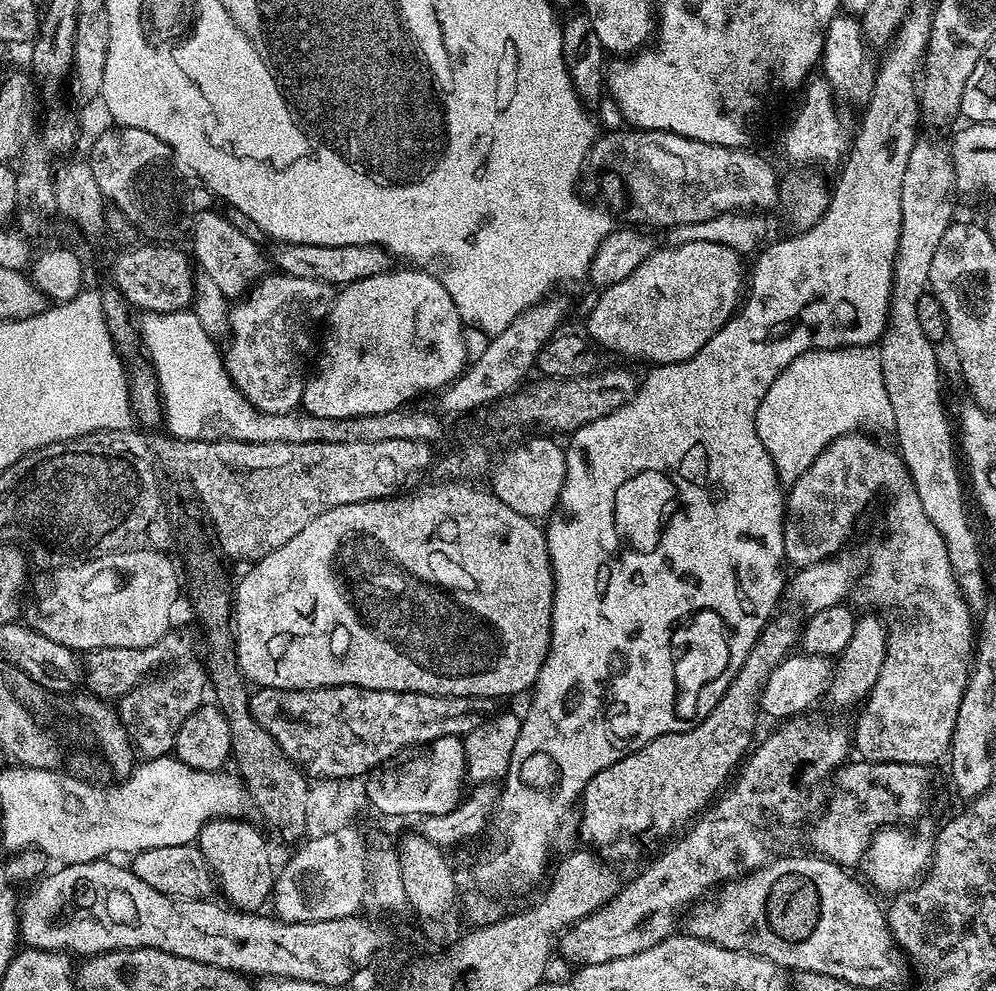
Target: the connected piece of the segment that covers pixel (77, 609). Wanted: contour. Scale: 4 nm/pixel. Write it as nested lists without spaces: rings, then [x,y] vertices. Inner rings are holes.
[[[134,550],[111,552],[81,564],[66,564],[51,573],[48,589],[36,600],[32,608],[31,627],[50,642],[71,648],[77,654],[87,654],[99,648],[145,648],[158,642],[170,631],[172,607],[176,604],[176,590],[180,580],[176,577],[176,564],[163,552]]]

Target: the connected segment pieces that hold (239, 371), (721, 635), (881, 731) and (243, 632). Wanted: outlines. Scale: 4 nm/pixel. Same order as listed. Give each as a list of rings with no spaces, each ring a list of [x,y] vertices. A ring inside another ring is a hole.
[[[268,274],[251,285],[247,295],[231,305],[226,336],[228,349],[224,348],[222,352],[224,371],[231,378],[232,385],[256,411],[266,412],[270,416],[282,416],[295,413],[301,407],[306,379],[304,363],[307,362],[308,351],[312,348],[312,335],[315,334],[316,327],[318,332],[327,321],[333,299],[333,285],[326,282],[314,282],[314,278]]]
[[[700,604],[700,608],[688,608],[688,612],[680,612],[674,624],[668,624],[668,672],[672,672],[672,696],[685,691],[683,669],[692,680],[698,680],[700,688],[706,690],[712,680],[725,680],[724,675],[730,667],[730,626],[724,620],[724,612],[716,612],[716,608],[708,608],[708,604]]]
[[[851,432],[849,436],[838,437],[834,442],[830,442],[830,446],[826,446],[826,450],[822,450],[822,454],[818,454],[818,458],[814,458],[814,462],[808,467],[806,474],[802,474],[787,489],[784,506],[784,559],[789,565],[796,564],[792,566],[802,569],[811,564],[817,564],[819,560],[827,560],[829,556],[837,555],[843,549],[840,547],[847,542],[848,535],[851,534],[852,527],[856,524],[856,519],[863,514],[864,507],[875,496],[885,496],[888,499],[888,509],[884,512],[884,537],[881,538],[880,545],[873,550],[868,564],[866,560],[866,567],[854,585],[854,600],[856,596],[857,602],[864,607],[864,610],[878,614],[888,631],[886,634],[886,662],[882,662],[882,674],[878,678],[878,682],[874,682],[871,692],[868,693],[859,709],[861,712],[860,717],[856,720],[856,732],[854,728],[854,748],[855,751],[856,748],[860,751],[857,753],[863,759],[873,760],[873,762],[902,762],[903,764],[932,766],[935,760],[943,761],[947,757],[948,747],[952,745],[954,722],[958,722],[958,706],[962,702],[962,694],[968,685],[970,659],[974,654],[974,612],[968,607],[968,603],[964,601],[964,596],[960,592],[956,575],[950,566],[950,558],[946,554],[946,542],[942,538],[942,534],[938,534],[938,530],[934,530],[930,518],[926,518],[926,510],[922,510],[922,502],[918,502],[914,482],[910,478],[908,467],[904,465],[903,458],[895,447],[887,448],[886,445],[879,444],[876,440],[879,439],[860,432]]]
[[[444,482],[448,484],[436,484],[425,492],[416,492],[413,496],[401,495],[399,498],[387,500],[367,500],[366,502],[354,502],[346,506],[334,506],[334,510],[326,510],[326,514],[318,514],[310,526],[306,526],[300,533],[294,534],[286,546],[278,546],[270,554],[261,556],[251,565],[252,568],[237,584],[234,584],[232,592],[232,615],[230,627],[232,630],[232,646],[236,650],[237,665],[245,681],[256,688],[277,688],[278,690],[298,690],[299,688],[333,688],[343,684],[352,684],[355,688],[369,688],[370,690],[394,690],[395,692],[421,692],[422,694],[434,694],[435,696],[516,696],[519,692],[527,693],[535,685],[538,678],[538,670],[542,670],[542,662],[546,662],[548,647],[552,641],[552,599],[554,598],[554,578],[552,577],[552,563],[548,553],[548,538],[543,527],[528,516],[518,514],[518,510],[510,510],[506,502],[502,502],[490,490],[479,492],[471,488],[468,482]]]

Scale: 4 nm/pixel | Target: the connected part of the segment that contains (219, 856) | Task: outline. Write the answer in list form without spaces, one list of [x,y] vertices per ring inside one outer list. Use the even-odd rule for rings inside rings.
[[[244,818],[207,820],[200,830],[198,847],[212,870],[218,892],[225,896],[231,907],[245,912],[256,912],[269,903],[274,883],[274,867],[268,857],[268,844],[264,836]]]

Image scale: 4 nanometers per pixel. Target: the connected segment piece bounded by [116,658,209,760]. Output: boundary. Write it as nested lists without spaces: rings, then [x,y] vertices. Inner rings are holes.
[[[191,658],[153,674],[143,680],[134,690],[121,696],[116,704],[118,717],[132,741],[132,747],[144,760],[167,756],[173,751],[179,727],[190,714],[205,703],[204,690],[209,687],[208,673]]]

